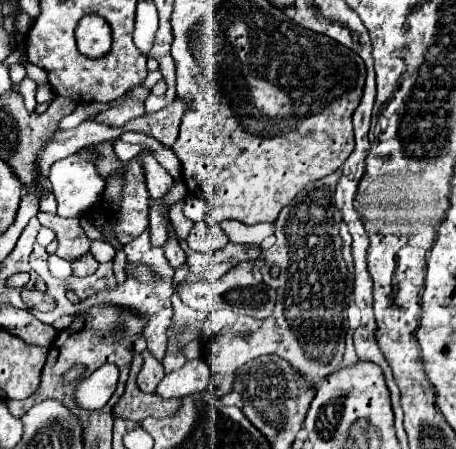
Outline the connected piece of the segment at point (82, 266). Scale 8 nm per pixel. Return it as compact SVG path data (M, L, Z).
M86 253L82 259L78 259L78 261L72 265L72 271L74 271L74 275L78 275L78 277L92 275L96 269L98 269L98 261L96 261L94 255L90 255L90 253Z

